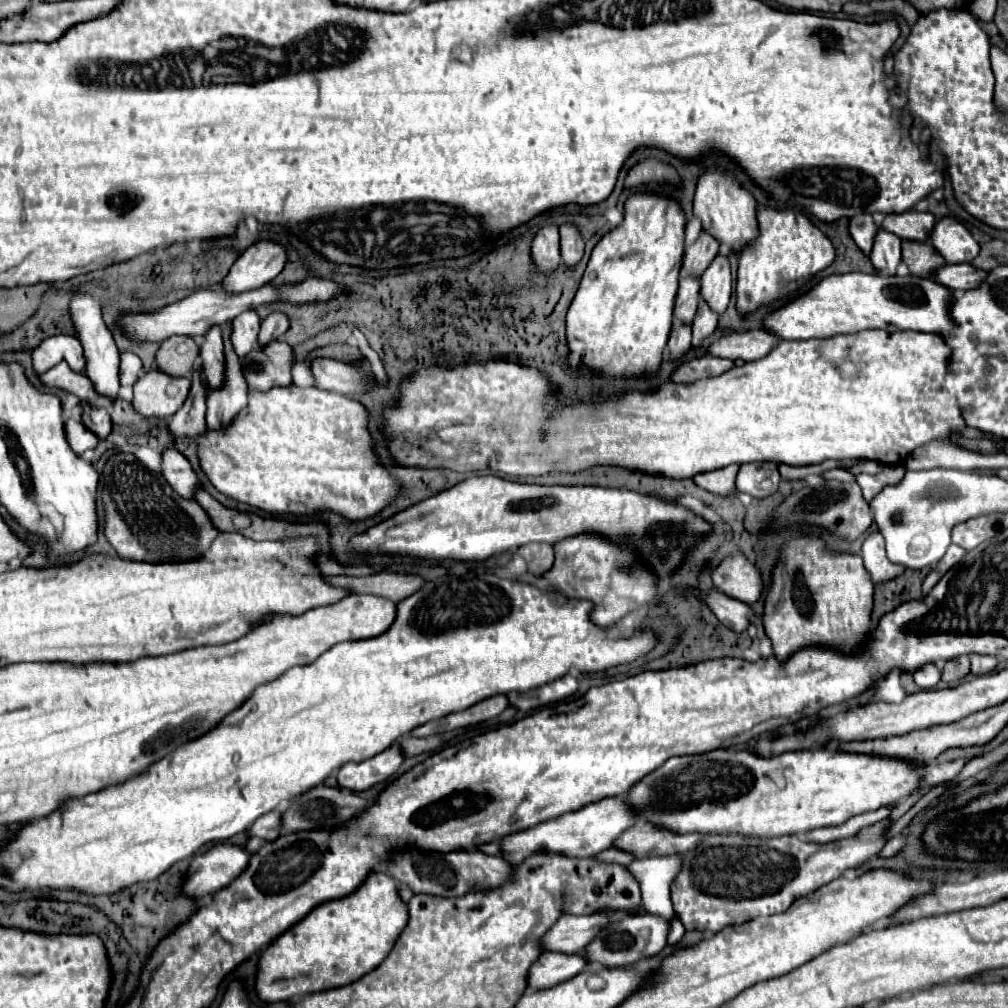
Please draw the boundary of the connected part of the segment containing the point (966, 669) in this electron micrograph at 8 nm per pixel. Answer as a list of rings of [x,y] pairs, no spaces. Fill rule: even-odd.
[[[960,656],[960,658],[948,660],[948,662],[944,664],[942,682],[948,684],[948,686],[952,686],[952,684],[962,682],[968,674],[970,674],[970,658],[968,658],[968,656]]]

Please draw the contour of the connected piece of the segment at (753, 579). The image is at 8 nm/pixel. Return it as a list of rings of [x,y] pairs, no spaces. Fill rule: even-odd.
[[[730,556],[722,560],[716,568],[710,570],[710,576],[714,586],[720,592],[740,602],[752,604],[760,598],[760,592],[762,592],[760,574],[754,562],[746,560],[744,556]]]

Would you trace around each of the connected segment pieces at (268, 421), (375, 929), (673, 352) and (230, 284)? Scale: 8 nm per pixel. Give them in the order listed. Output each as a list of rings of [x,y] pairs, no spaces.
[[[274,388],[268,392],[250,392],[246,410],[242,410],[222,432],[206,432],[208,446],[198,444],[202,470],[214,488],[248,506],[278,512],[302,514],[332,510],[350,522],[372,518],[390,506],[404,490],[398,478],[380,462],[374,450],[374,438],[368,430],[368,410],[354,398],[326,392],[320,388]]]
[[[370,872],[368,878],[348,896],[338,900],[328,900],[318,904],[306,918],[288,928],[288,932],[280,934],[260,956],[256,992],[264,1002],[280,1002],[306,992],[322,992],[338,986],[346,986],[366,972],[374,970],[400,938],[400,930],[408,924],[408,906],[400,898],[400,888],[392,880],[392,876],[384,872]]]
[[[674,322],[674,328],[672,328],[670,340],[668,340],[670,360],[680,362],[690,348],[692,348],[692,344],[690,344],[690,326],[680,326],[678,322]]]
[[[256,242],[244,250],[232,264],[222,286],[230,294],[242,294],[248,290],[258,290],[272,282],[286,264],[286,252],[274,242]]]

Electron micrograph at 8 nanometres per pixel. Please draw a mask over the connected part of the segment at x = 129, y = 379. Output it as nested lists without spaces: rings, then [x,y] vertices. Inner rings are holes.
[[[132,352],[120,354],[120,360],[122,360],[120,362],[120,384],[134,386],[140,376],[140,370],[142,370],[142,360]]]

